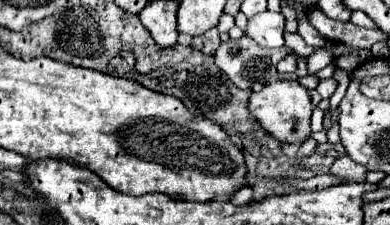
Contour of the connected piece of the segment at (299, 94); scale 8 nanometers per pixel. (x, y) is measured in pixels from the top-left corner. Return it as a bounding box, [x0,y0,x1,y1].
[248,80,312,144]

